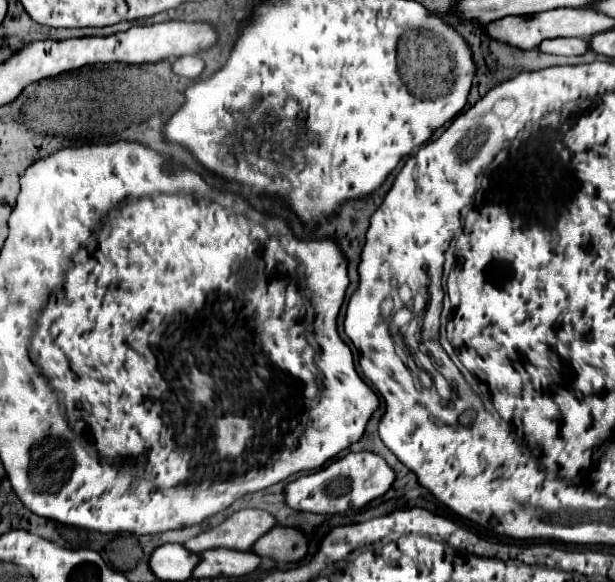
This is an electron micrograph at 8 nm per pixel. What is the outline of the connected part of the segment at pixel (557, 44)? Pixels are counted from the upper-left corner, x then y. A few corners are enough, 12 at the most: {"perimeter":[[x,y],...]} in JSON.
{"perimeter":[[546,39],[538,49],[550,55],[584,55],[588,39]]}

